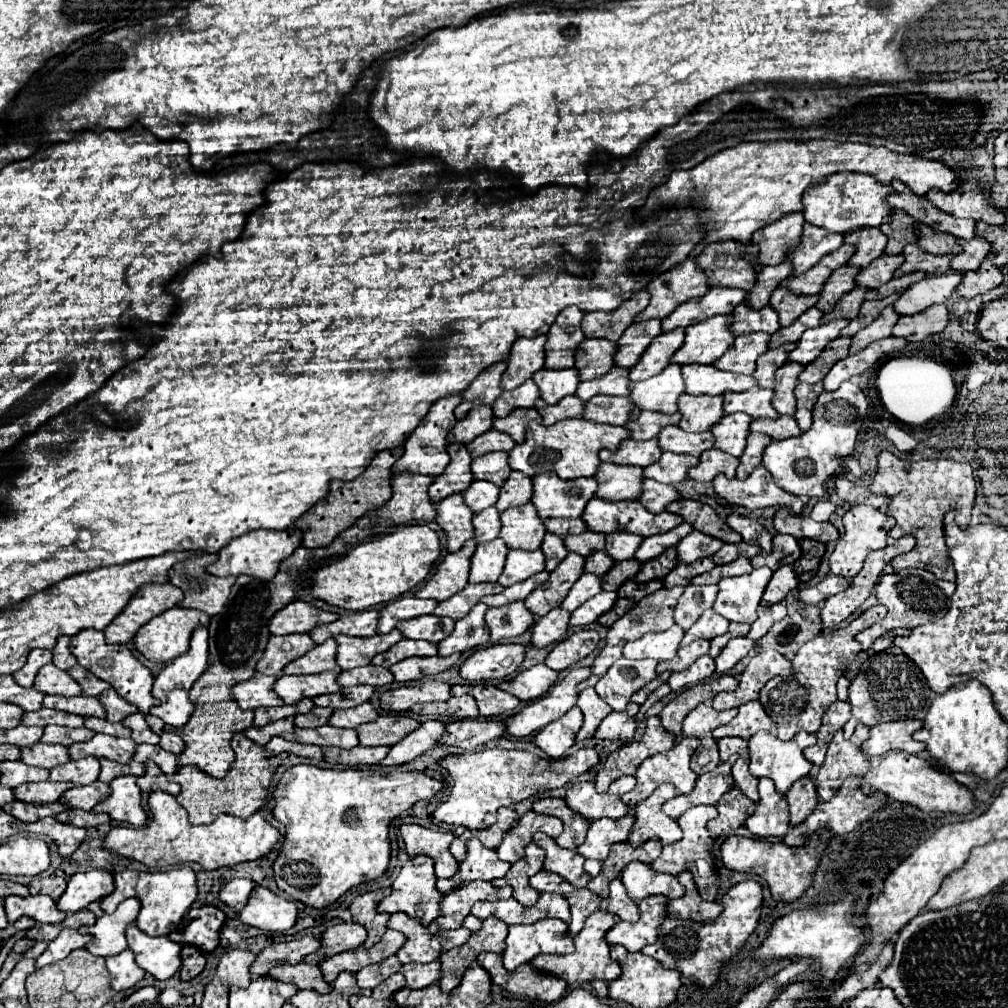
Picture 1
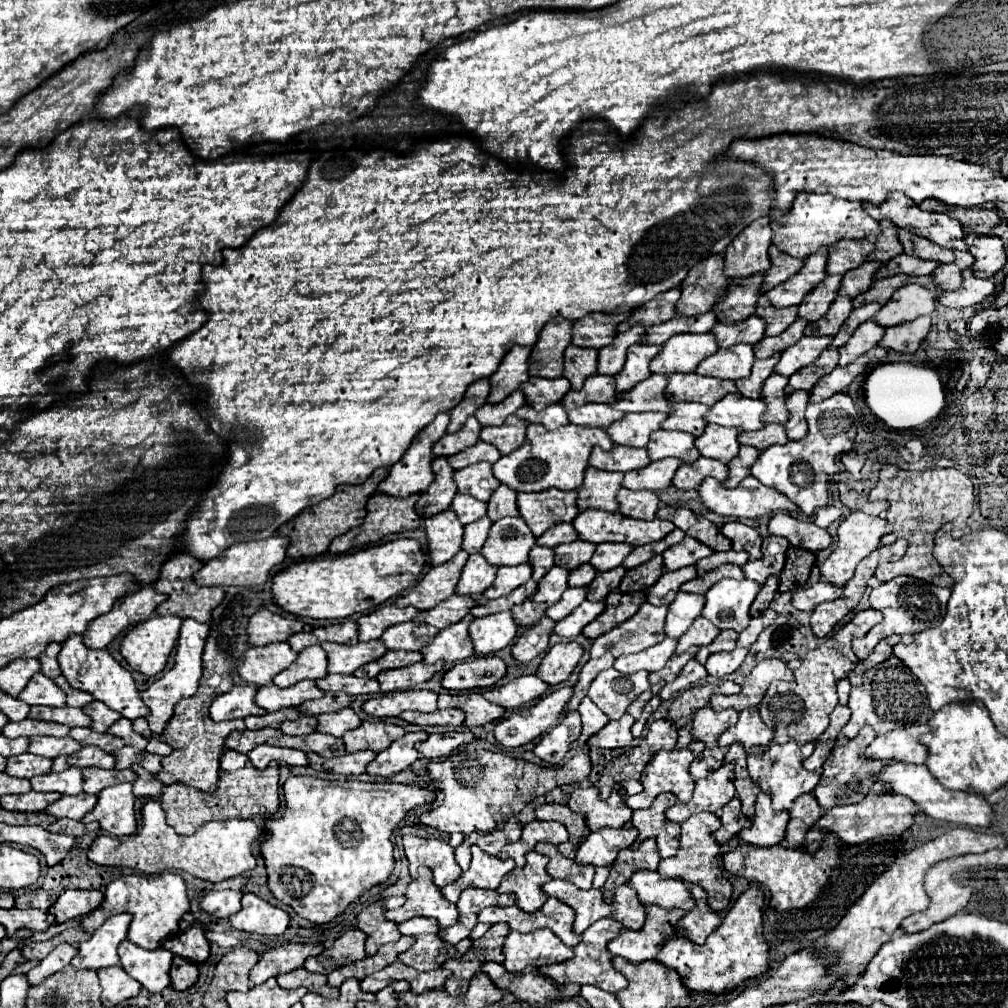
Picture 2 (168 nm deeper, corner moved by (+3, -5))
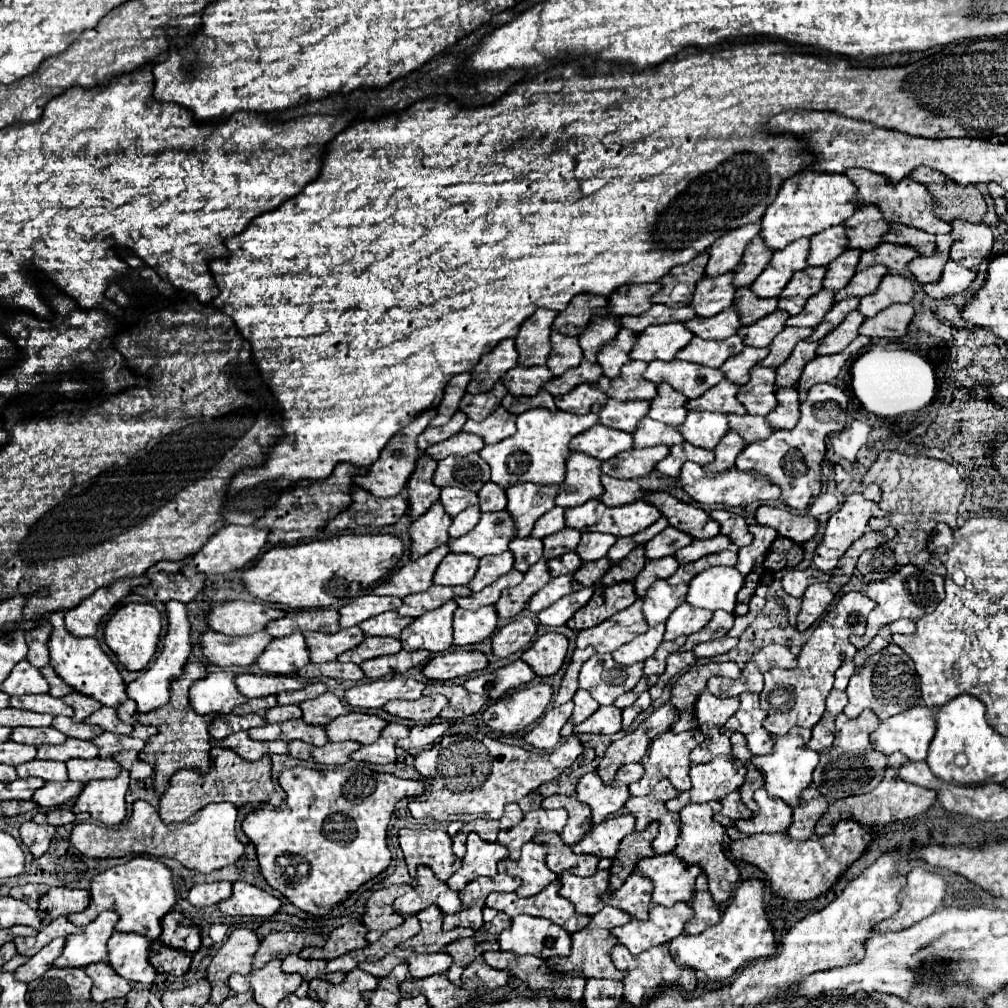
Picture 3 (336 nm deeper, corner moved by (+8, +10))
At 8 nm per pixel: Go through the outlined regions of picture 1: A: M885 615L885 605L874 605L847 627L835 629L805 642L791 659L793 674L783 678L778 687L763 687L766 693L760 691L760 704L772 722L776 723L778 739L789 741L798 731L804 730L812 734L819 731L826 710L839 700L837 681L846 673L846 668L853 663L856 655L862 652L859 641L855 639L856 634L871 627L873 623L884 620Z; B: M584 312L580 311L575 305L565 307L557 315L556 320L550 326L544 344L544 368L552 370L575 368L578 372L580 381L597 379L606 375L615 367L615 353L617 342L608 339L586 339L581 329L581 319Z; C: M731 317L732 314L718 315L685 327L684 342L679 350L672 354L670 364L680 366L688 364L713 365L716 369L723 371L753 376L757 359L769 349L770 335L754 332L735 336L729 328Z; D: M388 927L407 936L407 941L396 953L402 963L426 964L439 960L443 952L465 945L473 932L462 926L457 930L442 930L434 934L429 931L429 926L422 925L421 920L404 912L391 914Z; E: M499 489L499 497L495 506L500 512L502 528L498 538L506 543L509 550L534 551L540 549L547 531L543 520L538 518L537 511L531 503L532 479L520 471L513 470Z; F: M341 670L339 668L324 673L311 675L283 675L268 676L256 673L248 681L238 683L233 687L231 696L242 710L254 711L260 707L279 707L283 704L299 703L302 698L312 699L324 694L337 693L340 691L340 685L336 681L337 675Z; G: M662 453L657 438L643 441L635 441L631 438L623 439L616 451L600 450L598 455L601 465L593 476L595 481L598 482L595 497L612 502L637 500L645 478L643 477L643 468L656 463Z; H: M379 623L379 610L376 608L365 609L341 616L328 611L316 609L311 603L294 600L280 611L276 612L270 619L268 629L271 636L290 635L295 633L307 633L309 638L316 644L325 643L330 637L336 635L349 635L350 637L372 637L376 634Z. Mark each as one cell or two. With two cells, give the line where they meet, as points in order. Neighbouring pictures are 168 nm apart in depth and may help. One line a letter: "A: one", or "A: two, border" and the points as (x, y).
A: one
B: two, border (584, 337), (575, 348), (573, 354), (574, 367)
C: two, border (735, 336), (731, 345), (710, 364)
D: one
E: two, border (530, 502), (512, 506), (500, 512)
F: two, border (277, 676), (271, 688), (283, 703)
G: two, border (601, 462), (606, 461), (618, 465), (637, 465), (643, 467)
H: two, border (339, 616), (329, 623), (314, 626), (308, 633)

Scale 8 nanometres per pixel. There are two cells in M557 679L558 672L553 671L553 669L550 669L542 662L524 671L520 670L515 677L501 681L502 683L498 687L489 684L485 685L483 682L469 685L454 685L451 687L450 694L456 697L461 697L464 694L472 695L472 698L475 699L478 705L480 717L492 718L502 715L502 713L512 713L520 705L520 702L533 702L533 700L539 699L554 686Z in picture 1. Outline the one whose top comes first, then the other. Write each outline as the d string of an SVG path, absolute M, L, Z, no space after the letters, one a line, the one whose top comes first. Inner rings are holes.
M544 662L517 673L511 679L501 681L499 689L518 697L520 702L533 702L544 696L554 686L558 672L550 669Z
M483 682L469 685L454 685L451 687L452 696L461 697L464 694L472 695L478 705L479 715L492 718L497 715L510 714L520 705L518 697L502 691L494 685L485 685Z

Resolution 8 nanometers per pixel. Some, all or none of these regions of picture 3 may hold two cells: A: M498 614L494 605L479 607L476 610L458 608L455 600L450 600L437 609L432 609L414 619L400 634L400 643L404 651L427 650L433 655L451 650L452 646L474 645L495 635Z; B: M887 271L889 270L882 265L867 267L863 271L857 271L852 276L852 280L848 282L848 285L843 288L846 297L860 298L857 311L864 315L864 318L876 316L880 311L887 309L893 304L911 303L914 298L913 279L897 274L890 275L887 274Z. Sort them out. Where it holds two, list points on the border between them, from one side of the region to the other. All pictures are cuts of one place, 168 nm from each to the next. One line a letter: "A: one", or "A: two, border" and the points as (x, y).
A: two, border (457, 607), (452, 613), (453, 644)
B: two, border (887, 274), (872, 292), (860, 298)

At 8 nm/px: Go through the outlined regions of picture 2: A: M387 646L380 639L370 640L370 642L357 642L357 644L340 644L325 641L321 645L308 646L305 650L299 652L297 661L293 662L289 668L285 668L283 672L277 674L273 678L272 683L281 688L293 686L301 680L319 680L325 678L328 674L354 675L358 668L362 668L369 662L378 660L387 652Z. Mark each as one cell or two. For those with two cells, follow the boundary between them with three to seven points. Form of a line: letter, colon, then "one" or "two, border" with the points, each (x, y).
A: two, border (321, 645), (326, 653), (326, 671), (328, 673)

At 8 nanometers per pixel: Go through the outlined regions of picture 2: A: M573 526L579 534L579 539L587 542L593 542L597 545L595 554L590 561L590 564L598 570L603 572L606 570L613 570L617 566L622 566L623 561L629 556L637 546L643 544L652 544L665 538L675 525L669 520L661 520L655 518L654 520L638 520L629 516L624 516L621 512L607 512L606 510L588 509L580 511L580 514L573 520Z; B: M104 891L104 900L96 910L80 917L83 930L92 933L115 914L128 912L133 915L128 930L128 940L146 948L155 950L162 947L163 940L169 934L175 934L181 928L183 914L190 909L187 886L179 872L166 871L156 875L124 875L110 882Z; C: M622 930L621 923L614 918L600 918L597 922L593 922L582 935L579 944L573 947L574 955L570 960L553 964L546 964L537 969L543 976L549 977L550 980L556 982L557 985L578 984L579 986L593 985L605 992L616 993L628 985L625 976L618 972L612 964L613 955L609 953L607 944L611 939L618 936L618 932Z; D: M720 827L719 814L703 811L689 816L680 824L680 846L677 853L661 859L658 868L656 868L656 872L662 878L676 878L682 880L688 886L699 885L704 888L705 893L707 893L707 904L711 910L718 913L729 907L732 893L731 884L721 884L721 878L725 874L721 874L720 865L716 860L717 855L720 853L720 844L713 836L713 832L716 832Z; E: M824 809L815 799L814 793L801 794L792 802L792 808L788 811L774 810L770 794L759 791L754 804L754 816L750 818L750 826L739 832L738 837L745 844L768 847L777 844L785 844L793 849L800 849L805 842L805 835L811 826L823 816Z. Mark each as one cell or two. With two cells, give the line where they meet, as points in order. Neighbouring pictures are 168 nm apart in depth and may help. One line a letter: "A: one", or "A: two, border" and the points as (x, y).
A: two, border (597, 545), (603, 541), (625, 541), (634, 546)
B: one
C: one
D: one
E: two, border (788, 811), (789, 816), (783, 836), (785, 843)

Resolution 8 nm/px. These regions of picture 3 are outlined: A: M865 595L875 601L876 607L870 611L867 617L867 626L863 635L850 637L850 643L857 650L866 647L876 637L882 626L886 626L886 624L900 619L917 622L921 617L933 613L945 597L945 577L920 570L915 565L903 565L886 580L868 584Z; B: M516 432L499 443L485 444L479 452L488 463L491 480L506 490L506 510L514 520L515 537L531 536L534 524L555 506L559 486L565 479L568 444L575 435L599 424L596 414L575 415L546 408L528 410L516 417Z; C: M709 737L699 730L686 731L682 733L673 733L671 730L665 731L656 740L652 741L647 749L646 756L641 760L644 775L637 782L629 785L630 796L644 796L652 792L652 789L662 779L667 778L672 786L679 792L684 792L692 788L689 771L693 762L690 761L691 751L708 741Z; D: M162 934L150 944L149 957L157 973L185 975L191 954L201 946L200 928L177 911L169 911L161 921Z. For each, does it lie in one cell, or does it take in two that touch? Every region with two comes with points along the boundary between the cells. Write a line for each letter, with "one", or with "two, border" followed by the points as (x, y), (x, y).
A: one
B: two, border (558, 486), (556, 484), (519, 482), (512, 484), (506, 490)
C: one
D: two, border (159, 940), (175, 948), (190, 954)

